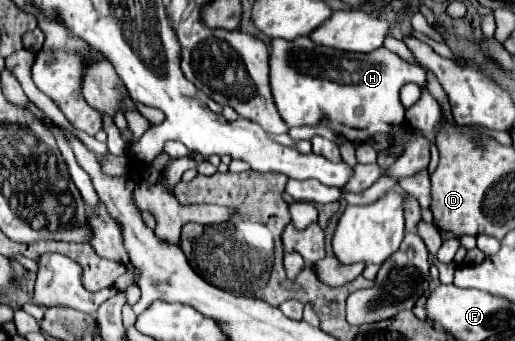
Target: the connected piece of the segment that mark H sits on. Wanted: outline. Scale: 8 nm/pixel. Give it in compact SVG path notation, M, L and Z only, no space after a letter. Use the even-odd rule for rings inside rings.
M308 36L290 42L282 38L272 40L270 88L282 120L290 128L318 126L326 122L330 130L354 144L370 142L378 134L390 136L394 142L402 142L403 155L387 170L387 175L396 179L414 176L430 164L428 140L422 136L404 136L410 132L404 118L404 106L400 102L400 88L408 82L424 86L426 72L420 66L406 64L398 54L386 48L378 48L370 54L356 54L314 44Z

